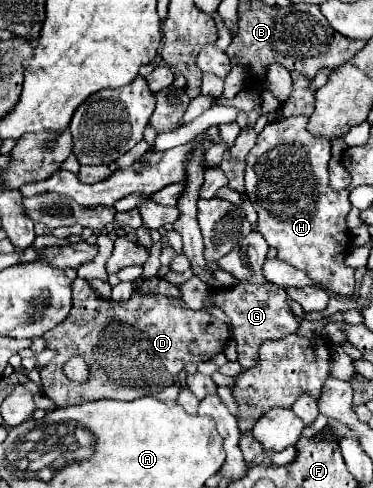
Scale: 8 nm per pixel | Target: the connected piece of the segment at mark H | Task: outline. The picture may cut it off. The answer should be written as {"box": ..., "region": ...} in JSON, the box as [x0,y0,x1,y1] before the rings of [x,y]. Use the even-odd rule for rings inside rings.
{"box":[246,117,354,295],"region":[[[288,117],[284,121],[268,123],[258,135],[256,145],[248,153],[246,161],[246,195],[252,201],[258,221],[256,231],[268,241],[270,247],[278,251],[278,257],[296,269],[306,271],[310,279],[334,289],[340,295],[354,293],[354,269],[344,265],[344,257],[350,249],[350,229],[346,225],[346,215],[350,211],[348,191],[334,191],[328,185],[328,161],[330,161],[330,141],[314,137],[306,131],[308,117]]]}

